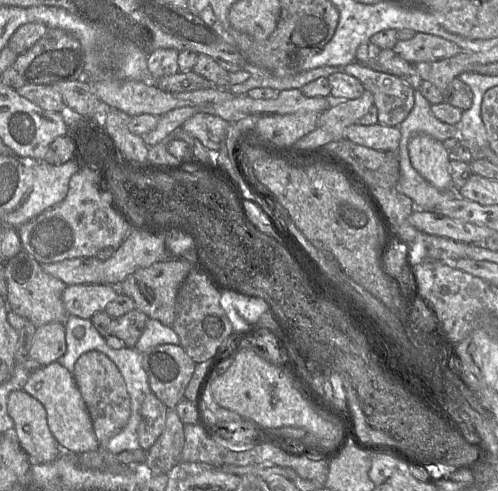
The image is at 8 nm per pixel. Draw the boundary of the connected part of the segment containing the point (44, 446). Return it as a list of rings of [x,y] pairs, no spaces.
[[[15,390],[8,396],[7,412],[14,423],[15,438],[28,455],[31,465],[54,462],[62,450],[49,430],[44,406],[25,391]]]

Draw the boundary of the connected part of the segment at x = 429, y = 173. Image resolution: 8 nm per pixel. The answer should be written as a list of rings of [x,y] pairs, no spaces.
[[[416,134],[408,143],[409,158],[416,171],[441,190],[452,189],[450,159],[443,142],[427,134]]]

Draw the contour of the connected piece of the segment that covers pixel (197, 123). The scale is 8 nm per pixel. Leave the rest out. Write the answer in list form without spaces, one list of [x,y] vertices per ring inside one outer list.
[[[196,113],[181,126],[182,130],[197,138],[210,152],[217,152],[225,139],[230,123],[223,118]]]

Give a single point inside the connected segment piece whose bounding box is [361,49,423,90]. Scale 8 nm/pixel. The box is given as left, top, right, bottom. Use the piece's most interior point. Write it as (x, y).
(389, 62)

